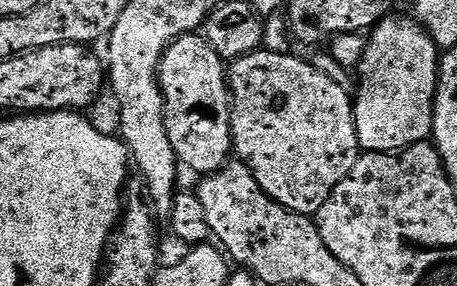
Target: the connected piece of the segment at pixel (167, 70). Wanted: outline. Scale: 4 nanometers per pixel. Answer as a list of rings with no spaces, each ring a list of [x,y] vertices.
[[[206,36],[178,37],[163,52],[163,60],[159,62],[159,85],[163,88],[169,143],[173,143],[173,151],[180,162],[198,175],[215,173],[228,164],[233,153],[229,69],[217,51],[213,51]]]

